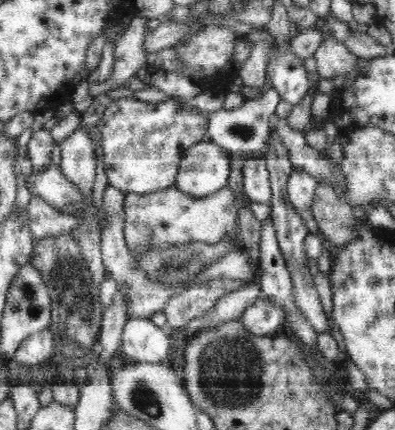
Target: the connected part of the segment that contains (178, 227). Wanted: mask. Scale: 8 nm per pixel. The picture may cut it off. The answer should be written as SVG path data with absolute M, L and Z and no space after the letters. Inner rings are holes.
M176 185L163 192L148 193L147 196L129 196L124 194L124 235L127 246L133 252L154 245L155 249L165 249L170 245L188 245L192 241L201 241L216 245L224 237L238 237L238 203L239 197L230 189L224 188L214 196L204 197L203 200L193 200L186 197Z

